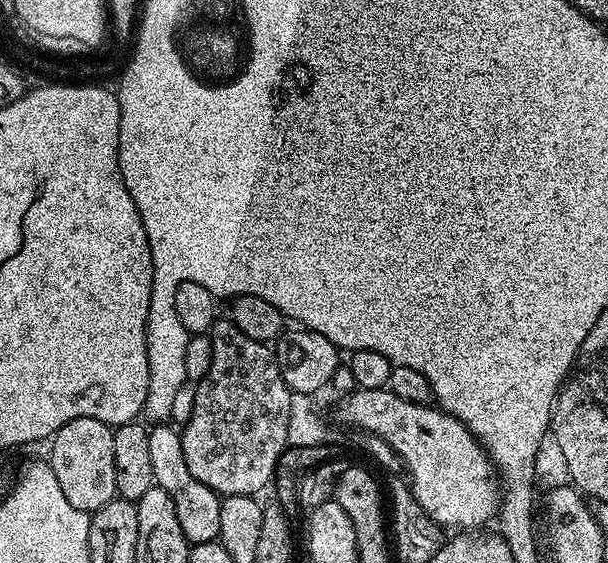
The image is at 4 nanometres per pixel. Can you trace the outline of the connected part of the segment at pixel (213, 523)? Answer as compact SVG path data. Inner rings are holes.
M158 423L149 430L149 458L152 461L153 484L172 495L172 503L176 503L176 519L180 519L180 531L184 531L191 546L218 541L222 506L219 494L200 483L200 479L196 479L196 475L188 471L188 463L184 463L181 434L172 426L170 423Z

